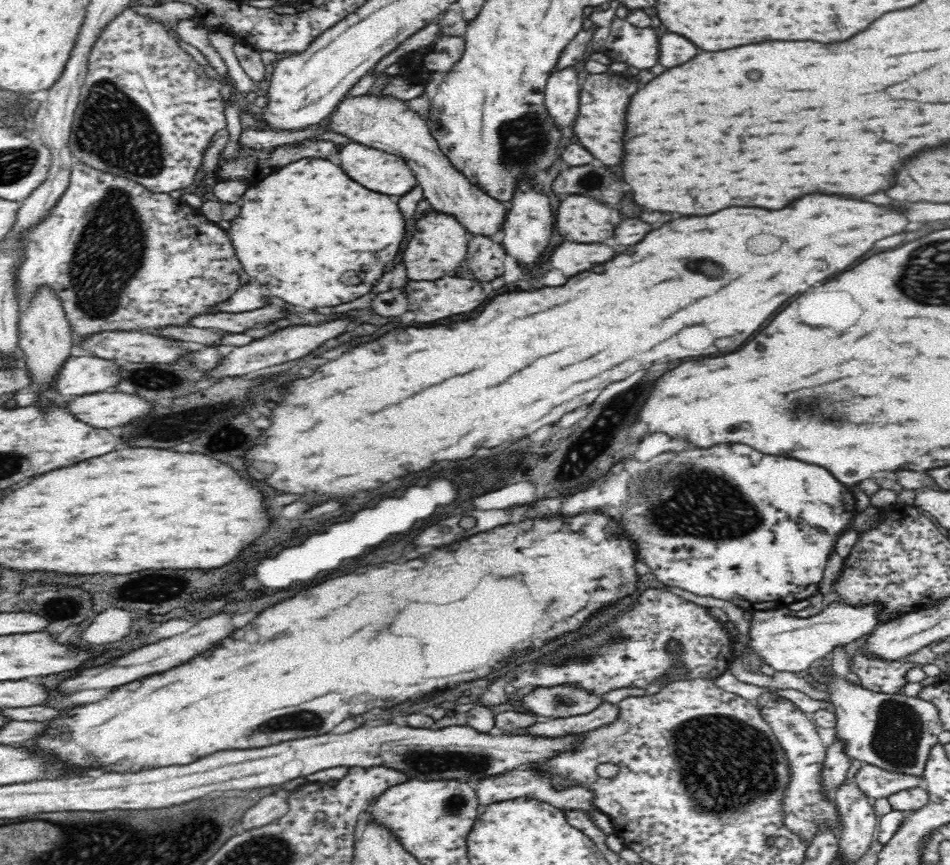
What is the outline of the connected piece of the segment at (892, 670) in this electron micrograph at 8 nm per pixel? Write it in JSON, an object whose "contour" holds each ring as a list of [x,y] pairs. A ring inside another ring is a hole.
{"contour":[[[858,651],[853,658],[851,671],[858,674],[862,687],[892,694],[900,692],[900,688],[906,684],[904,674],[912,667],[912,663],[904,659],[884,661],[876,657],[866,657]]]}

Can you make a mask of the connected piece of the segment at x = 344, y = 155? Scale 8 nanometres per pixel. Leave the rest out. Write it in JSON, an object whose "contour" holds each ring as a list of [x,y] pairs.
{"contour":[[[348,142],[343,145],[337,160],[340,168],[356,182],[360,182],[368,190],[376,190],[388,196],[404,196],[417,186],[417,178],[404,159],[389,153],[370,148],[364,144]]]}

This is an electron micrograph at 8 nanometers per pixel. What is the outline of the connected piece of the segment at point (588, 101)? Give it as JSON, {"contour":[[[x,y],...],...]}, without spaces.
{"contour":[[[609,72],[589,74],[580,87],[578,96],[578,116],[574,120],[574,134],[578,142],[594,154],[600,162],[608,166],[620,164],[622,158],[622,136],[624,136],[624,118],[626,118],[626,106],[630,96],[638,90],[638,84],[630,82],[624,76],[614,76]]]}

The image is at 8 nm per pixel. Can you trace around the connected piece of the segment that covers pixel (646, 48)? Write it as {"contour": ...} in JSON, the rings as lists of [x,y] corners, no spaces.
{"contour":[[[616,18],[600,52],[613,61],[625,62],[634,68],[650,68],[656,64],[658,56],[656,30],[636,28],[626,20]]]}

